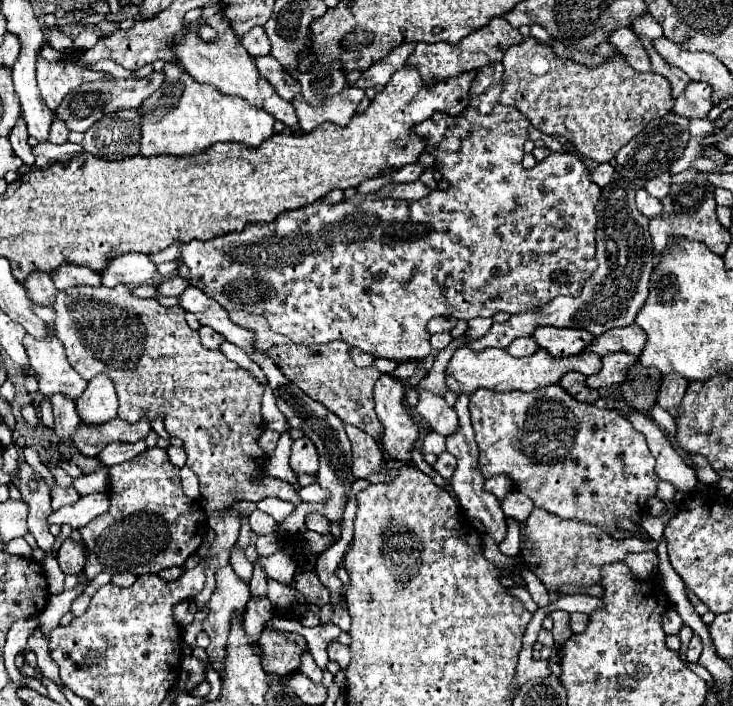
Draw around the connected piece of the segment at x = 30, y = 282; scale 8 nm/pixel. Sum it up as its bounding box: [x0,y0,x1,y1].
[23,273,57,307]

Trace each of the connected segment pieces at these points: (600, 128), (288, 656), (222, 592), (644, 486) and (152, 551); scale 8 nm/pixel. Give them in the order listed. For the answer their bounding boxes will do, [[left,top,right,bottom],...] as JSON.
[[499,37,675,163],[259,627,307,675],[203,565,249,675],[469,385,659,529],[79,447,207,579]]

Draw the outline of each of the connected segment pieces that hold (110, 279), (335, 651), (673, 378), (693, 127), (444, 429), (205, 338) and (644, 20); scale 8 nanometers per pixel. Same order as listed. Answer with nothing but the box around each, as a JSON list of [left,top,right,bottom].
[[101,253,159,287],[327,640,349,670],[657,375,687,417],[689,119,715,135],[415,391,459,437],[199,327,223,349],[633,13,663,43]]

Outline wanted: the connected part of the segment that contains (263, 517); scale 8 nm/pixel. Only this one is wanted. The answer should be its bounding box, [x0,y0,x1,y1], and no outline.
[248,509,277,535]

